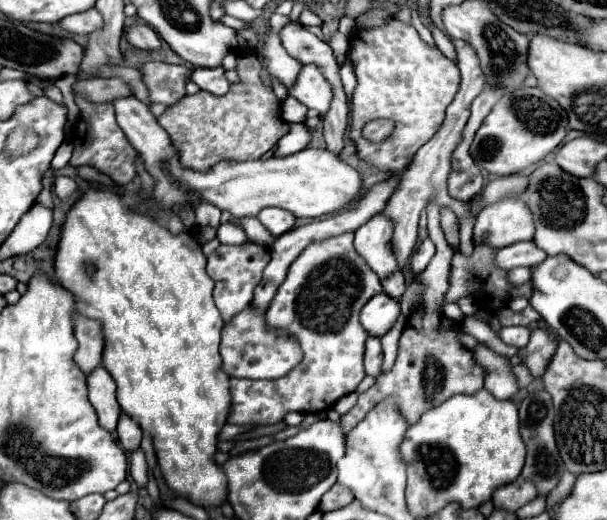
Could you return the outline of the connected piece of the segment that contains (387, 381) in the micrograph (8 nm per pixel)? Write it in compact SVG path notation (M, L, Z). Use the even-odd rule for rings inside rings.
M430 204L430 206L426 208L426 212L428 212L428 232L430 232L432 242L436 244L436 254L434 254L434 258L430 260L428 268L426 268L422 274L416 276L416 280L424 286L422 296L420 296L420 304L418 304L418 308L410 314L410 318L408 318L408 322L406 322L406 328L402 330L400 346L398 346L398 358L396 358L392 370L390 370L390 372L384 372L382 376L378 376L378 378L376 378L376 384L374 384L368 392L364 392L362 396L358 396L356 406L354 406L346 416L340 418L340 426L342 426L342 432L344 432L344 434L350 432L350 428L354 428L354 424L358 424L358 420L362 420L376 404L380 404L380 400L386 400L386 398L390 398L390 396L396 398L394 402L398 404L398 410L402 412L402 416L406 418L406 422L408 422L408 424L416 424L418 418L420 418L426 410L430 410L430 408L434 408L434 406L446 402L450 396L454 396L454 394L476 394L478 390L484 388L484 376L486 376L484 368L476 362L474 352L468 350L468 348L464 348L462 342L458 340L458 336L464 332L462 323L454 322L454 320L446 318L446 316L442 314L442 310L440 310L440 302L444 300L444 294L446 294L448 284L450 284L450 260L452 260L454 252L452 252L452 248L448 246L448 242L446 242L446 238L444 238L444 232L442 232L442 228L440 228L440 220L438 220L438 218L440 218L440 206L438 206L438 204Z

